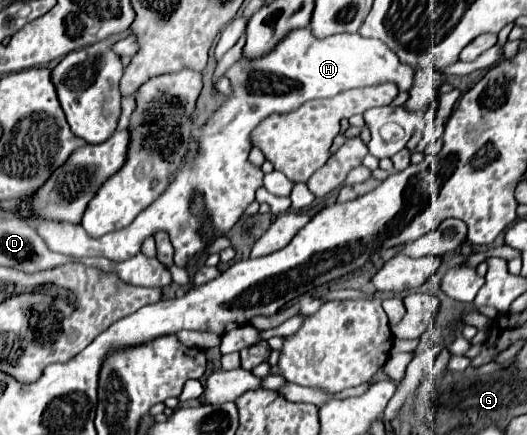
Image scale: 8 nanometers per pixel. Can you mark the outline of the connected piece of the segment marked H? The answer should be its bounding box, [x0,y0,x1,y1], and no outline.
[38,27,414,267]

